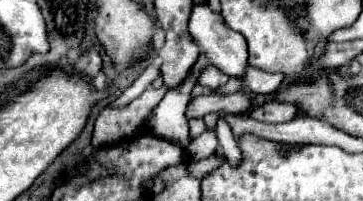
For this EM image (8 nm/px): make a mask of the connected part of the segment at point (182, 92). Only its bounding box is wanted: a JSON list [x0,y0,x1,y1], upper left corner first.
[145,57,207,148]

